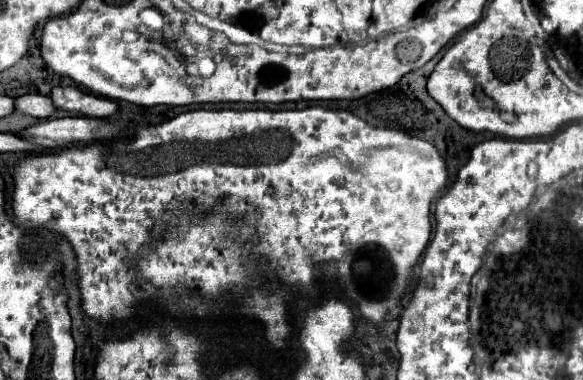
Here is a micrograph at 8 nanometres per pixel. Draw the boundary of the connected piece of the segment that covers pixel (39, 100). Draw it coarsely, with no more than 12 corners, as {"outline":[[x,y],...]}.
{"outline":[[22,95],[16,111],[48,119],[56,107],[50,97]]}

